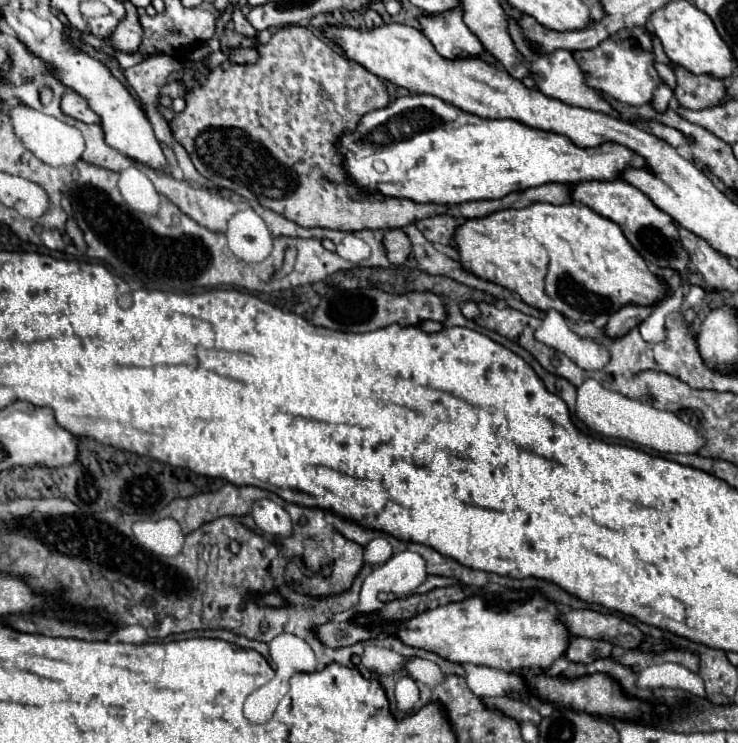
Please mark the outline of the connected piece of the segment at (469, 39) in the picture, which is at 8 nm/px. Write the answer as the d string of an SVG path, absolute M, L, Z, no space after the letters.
M460 9L446 11L432 17L420 17L424 27L424 35L432 41L436 51L446 57L478 57L484 47L482 43L470 33L470 29L462 21Z

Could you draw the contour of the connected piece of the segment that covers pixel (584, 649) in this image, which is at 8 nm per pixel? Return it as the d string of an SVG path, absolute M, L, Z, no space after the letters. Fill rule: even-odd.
M572 637L564 657L574 663L590 663L598 657L608 657L610 651L612 651L612 645L608 641L598 641L598 639L588 639L588 637Z

